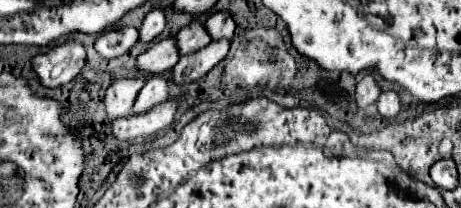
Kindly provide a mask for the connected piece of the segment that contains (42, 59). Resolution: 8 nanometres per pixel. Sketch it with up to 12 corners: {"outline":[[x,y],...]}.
{"outline":[[78,41],[36,55],[30,65],[42,87],[70,83],[84,67]]}

